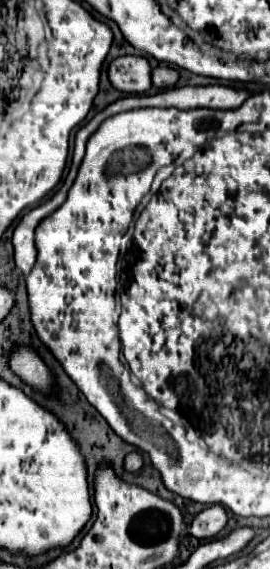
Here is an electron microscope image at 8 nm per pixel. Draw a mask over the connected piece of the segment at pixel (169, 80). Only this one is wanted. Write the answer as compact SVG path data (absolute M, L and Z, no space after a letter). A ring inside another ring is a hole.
M157 67L153 69L153 85L157 89L167 89L167 87L173 87L179 79L179 73L171 67Z

